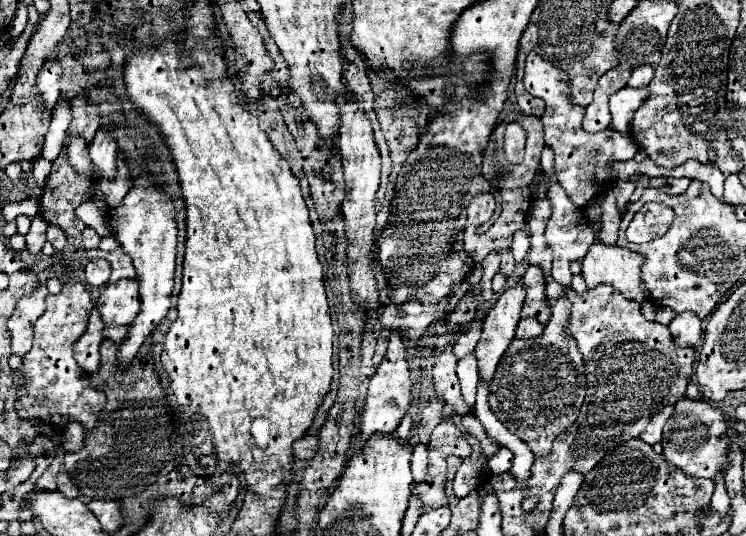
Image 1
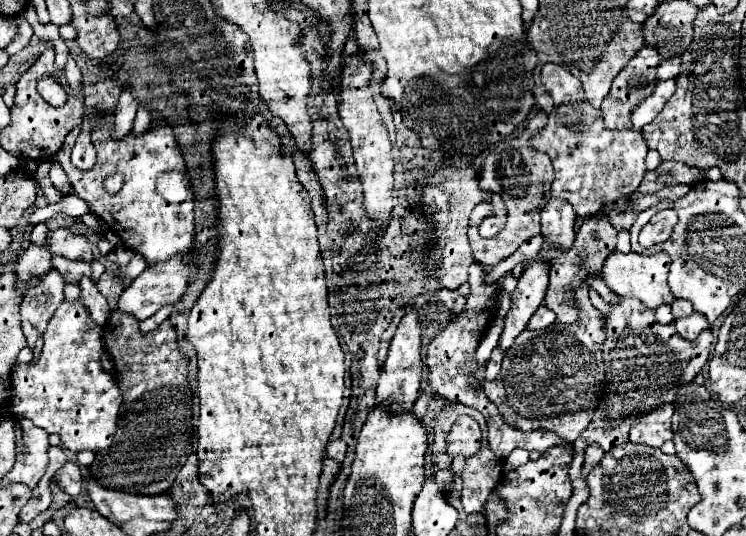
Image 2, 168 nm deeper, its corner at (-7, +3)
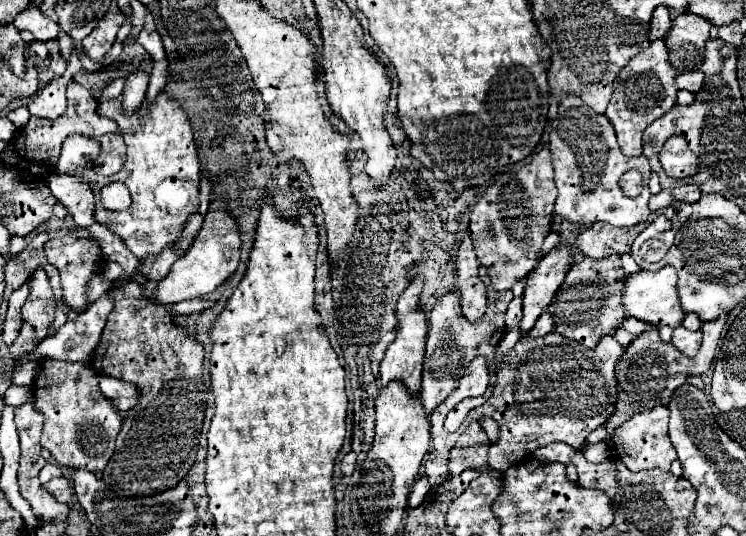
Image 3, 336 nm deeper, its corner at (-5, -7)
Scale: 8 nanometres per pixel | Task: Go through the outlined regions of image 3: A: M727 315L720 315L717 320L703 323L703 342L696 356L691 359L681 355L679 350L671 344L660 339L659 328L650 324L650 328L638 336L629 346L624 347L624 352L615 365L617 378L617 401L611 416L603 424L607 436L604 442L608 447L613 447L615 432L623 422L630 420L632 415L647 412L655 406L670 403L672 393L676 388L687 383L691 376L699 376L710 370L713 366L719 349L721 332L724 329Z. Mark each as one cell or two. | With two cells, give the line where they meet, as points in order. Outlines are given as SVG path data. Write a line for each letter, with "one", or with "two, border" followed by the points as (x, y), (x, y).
A: one

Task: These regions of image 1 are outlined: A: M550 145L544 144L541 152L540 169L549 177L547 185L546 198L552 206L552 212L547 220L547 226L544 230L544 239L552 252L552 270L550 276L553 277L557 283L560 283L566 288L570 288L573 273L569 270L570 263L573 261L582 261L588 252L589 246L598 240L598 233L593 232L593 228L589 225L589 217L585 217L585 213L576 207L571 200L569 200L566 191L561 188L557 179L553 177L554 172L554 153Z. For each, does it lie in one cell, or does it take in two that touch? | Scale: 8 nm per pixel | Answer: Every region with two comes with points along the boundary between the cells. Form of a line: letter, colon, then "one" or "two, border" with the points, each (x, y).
A: one

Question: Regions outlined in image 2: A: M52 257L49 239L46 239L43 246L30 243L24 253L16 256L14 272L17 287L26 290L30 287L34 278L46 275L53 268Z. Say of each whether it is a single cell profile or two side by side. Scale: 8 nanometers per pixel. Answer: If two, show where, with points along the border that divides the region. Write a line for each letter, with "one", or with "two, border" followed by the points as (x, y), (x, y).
A: one

